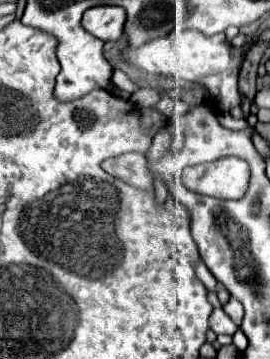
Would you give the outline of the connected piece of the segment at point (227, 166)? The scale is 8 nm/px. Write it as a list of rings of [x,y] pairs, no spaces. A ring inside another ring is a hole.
[[[221,158],[209,164],[199,164],[185,168],[183,184],[189,190],[219,196],[219,198],[239,198],[247,190],[249,166],[239,158]]]

